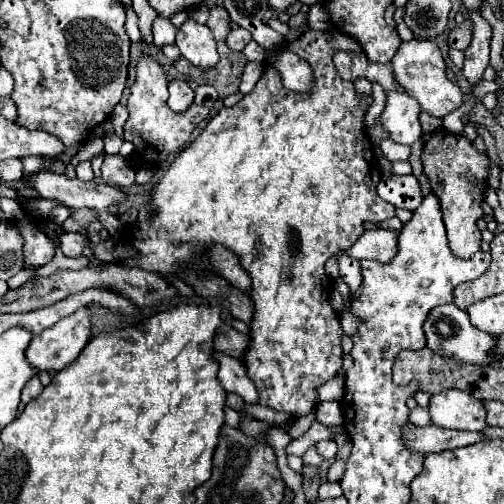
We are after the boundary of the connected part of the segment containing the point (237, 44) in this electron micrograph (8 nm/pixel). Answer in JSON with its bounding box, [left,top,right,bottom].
[227,28,251,50]

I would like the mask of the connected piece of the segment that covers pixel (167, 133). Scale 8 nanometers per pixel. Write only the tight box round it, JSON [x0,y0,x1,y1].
[123,56,209,164]

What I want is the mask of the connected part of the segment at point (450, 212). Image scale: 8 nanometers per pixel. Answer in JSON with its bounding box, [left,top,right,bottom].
[421,128,487,258]

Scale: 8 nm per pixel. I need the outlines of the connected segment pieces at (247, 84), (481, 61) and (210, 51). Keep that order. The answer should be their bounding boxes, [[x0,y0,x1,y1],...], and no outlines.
[[239,62,263,94],[463,10,491,84],[175,18,219,70]]

